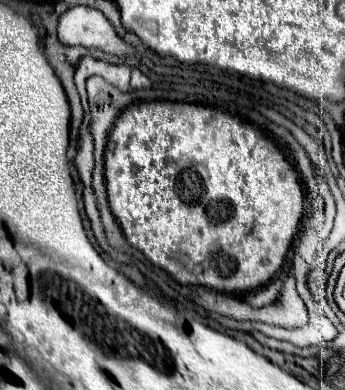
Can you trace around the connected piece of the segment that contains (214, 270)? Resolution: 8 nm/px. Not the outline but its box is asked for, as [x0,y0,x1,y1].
[106,101,304,293]

